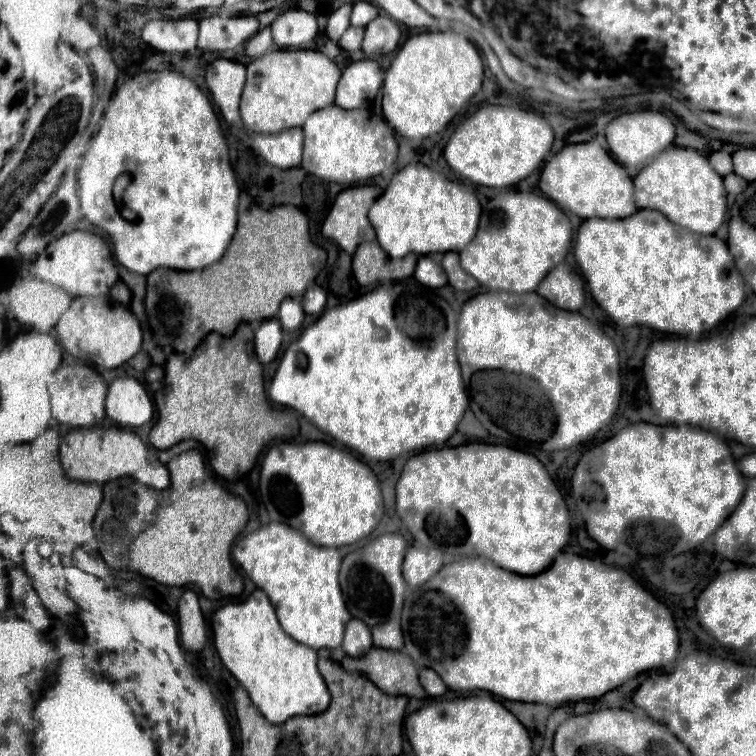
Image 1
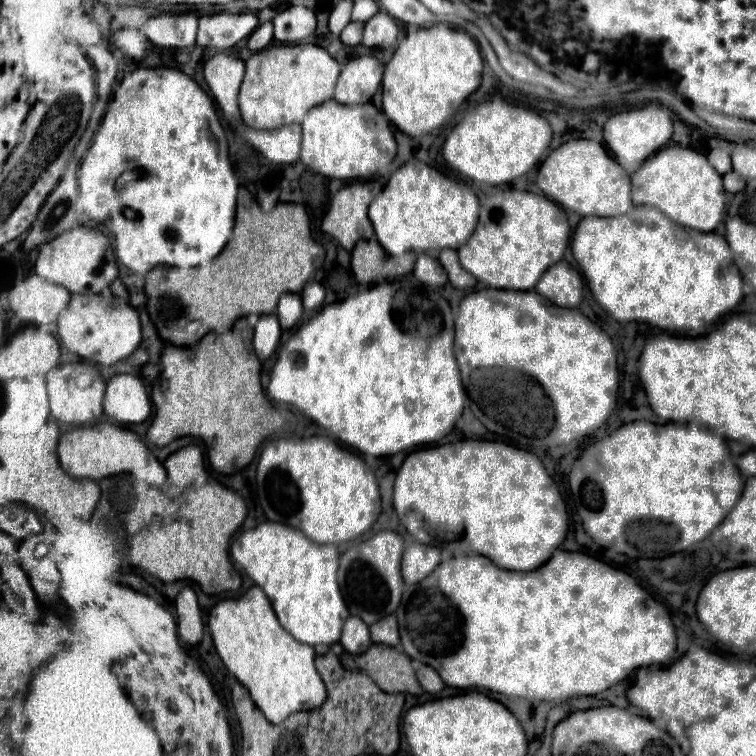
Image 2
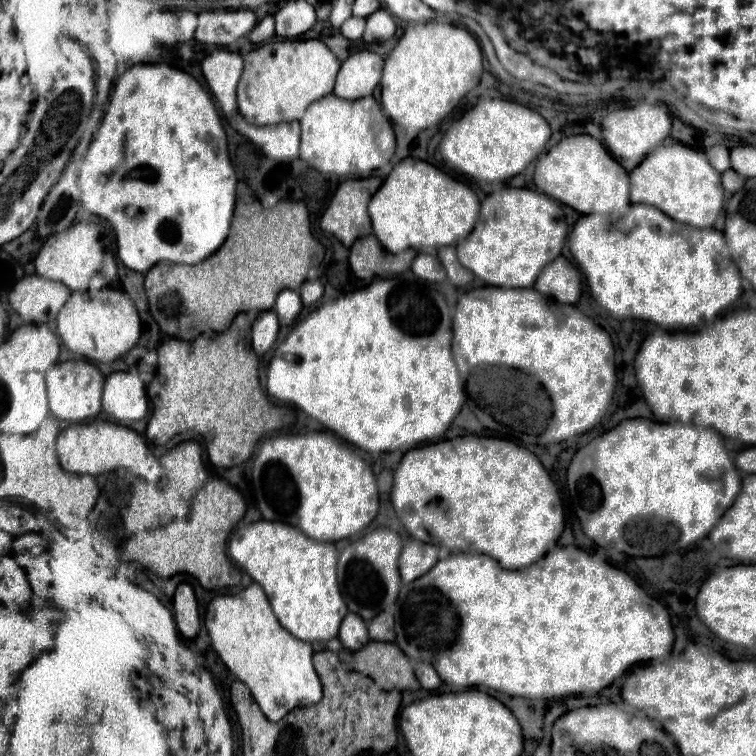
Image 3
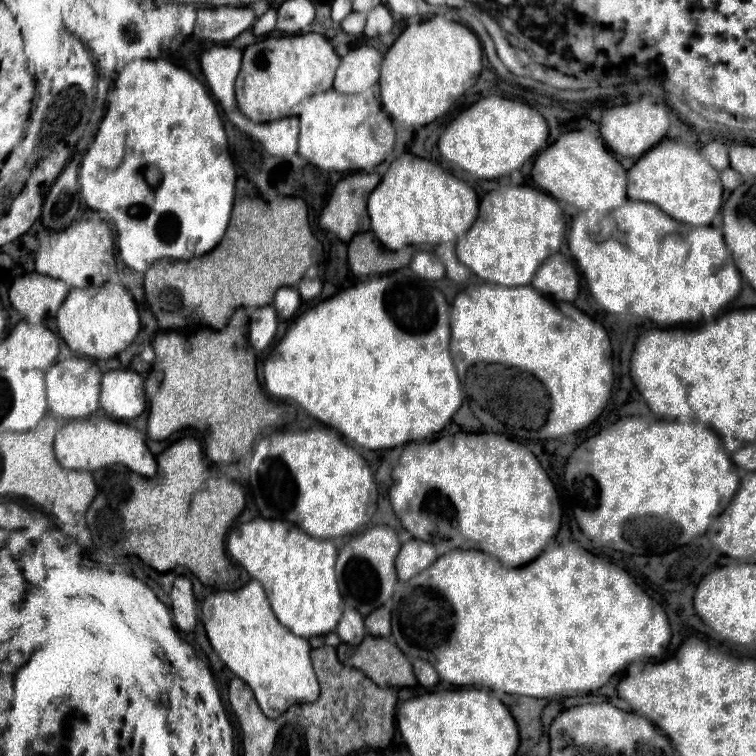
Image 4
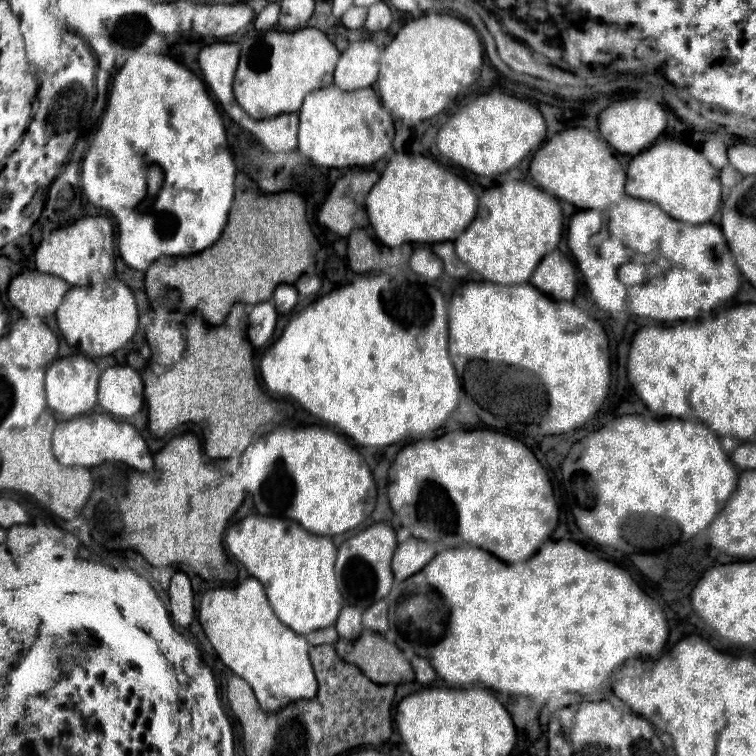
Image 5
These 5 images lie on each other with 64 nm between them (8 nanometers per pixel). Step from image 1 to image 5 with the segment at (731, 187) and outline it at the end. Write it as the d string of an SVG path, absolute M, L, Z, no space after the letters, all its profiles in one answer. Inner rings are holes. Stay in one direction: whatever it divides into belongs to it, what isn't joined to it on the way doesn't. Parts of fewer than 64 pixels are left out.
M726 166L720 170L720 184L722 186L736 186L738 182L740 182L740 174L732 166Z

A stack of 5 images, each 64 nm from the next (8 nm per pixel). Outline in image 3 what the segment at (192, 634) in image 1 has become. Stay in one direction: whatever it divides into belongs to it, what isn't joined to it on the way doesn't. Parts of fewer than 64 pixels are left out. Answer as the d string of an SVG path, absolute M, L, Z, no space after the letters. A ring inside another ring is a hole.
M180 584L174 594L174 620L178 632L184 638L196 638L200 632L200 614L194 590L188 584Z

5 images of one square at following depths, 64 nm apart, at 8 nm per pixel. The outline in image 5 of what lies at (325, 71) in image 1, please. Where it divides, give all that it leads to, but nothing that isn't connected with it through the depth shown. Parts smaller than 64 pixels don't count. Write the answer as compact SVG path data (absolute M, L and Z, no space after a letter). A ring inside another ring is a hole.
M316 28L298 32L260 32L242 44L238 70L234 76L234 96L240 108L256 120L278 116L280 112L298 112L304 98L332 84L340 52Z

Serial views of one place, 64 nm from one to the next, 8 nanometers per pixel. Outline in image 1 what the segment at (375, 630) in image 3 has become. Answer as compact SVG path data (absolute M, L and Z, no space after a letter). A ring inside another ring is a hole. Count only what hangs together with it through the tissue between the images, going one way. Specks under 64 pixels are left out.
M392 620L392 624L380 624L380 628L372 628L372 640L376 648L404 650L404 636L398 620Z

